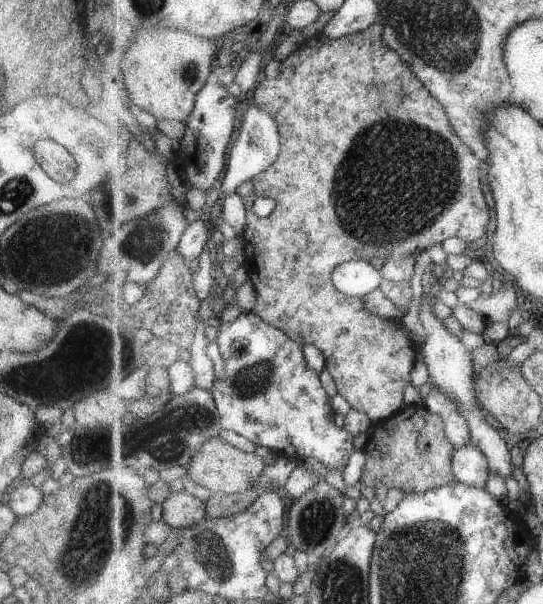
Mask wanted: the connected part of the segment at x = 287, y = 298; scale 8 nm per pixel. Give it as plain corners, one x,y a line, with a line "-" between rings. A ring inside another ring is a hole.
378,22
364,32
347,34
339,39
331,39
321,33
315,34
302,43
294,54
283,60
281,74
277,78
268,79
263,77
261,79
254,92
254,102
259,106
263,106
275,118
275,122
281,130
283,152
271,168
263,170
263,174
253,178
253,192
243,199
249,222
247,222
243,234
243,248
247,261
242,273
247,280
251,276
251,282
257,288
257,302
255,302
253,312
267,321
268,324
273,324
276,328
283,330
287,336
292,337
301,345
316,345
324,353
326,369
333,378
338,394
348,402
351,409
367,414
373,425
383,423
406,407
405,402
403,402
403,392
405,392
408,385
412,386
410,384
411,372
413,372
417,362
417,346
412,340
412,334
407,329
399,328
397,324
387,322
385,318
373,316
365,308
364,301
361,298
349,297
337,290
333,286
333,280
331,280
333,270
339,264
347,262
347,260
364,258
373,253
382,254
388,251
389,248
397,246
397,244
401,246
403,242
413,246
413,255
431,248
433,244
442,245
447,238
453,236
473,244
483,234
485,235
489,220
491,220
491,212
489,212
491,204
487,204
487,200
485,200
483,182
481,182
481,178
485,176
485,172
483,172
485,164
457,136
444,105
429,91
428,86
416,76
416,73
401,59
401,56
393,48
389,48
389,44
384,40
384,30
385,28
-
259,196
267,196
267,198
273,198
277,202
277,208
269,218
259,218
253,212
253,202
-
353,234
365,234
367,240
361,242
361,238
357,238

